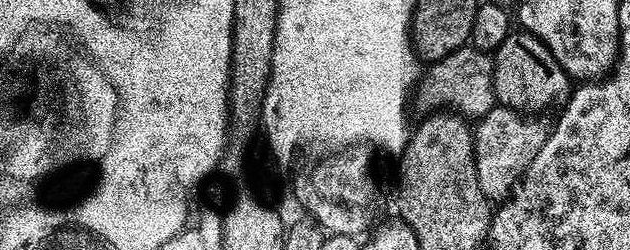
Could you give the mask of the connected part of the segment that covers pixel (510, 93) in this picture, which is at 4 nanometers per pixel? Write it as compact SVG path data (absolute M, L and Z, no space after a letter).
M511 31L508 39L500 43L492 56L494 100L507 109L517 109L523 115L538 115L541 109L546 109L549 105L557 106L571 92L572 78L564 72L560 63L556 63L546 44L528 32Z

